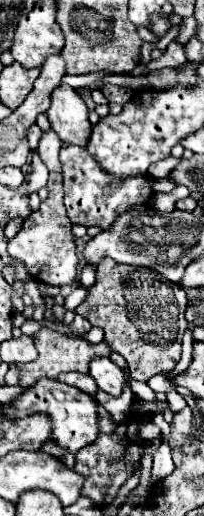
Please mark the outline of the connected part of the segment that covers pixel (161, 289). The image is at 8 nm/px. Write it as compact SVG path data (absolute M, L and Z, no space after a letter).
M165 278L121 282L123 292L99 292L99 288L91 292L89 288L87 298L75 312L105 332L105 342L127 360L135 380L147 382L153 374L171 372L181 358L181 338L187 328L187 294L181 284L175 284L175 292L171 288Z

